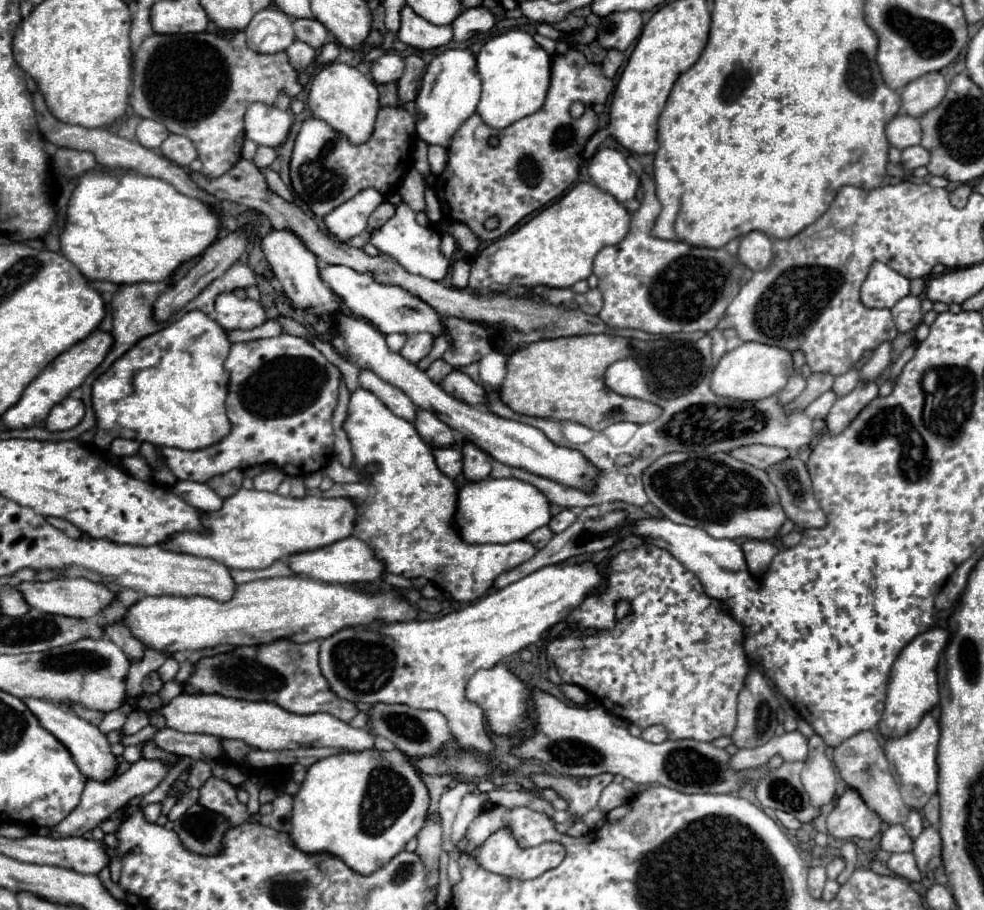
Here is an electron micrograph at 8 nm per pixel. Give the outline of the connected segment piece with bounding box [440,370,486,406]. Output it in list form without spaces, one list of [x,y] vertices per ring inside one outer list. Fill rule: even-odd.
[[[452,370],[448,374],[448,378],[444,378],[440,382],[440,386],[454,398],[466,402],[466,404],[486,404],[486,394],[484,388],[476,382],[472,382],[472,378],[460,370]]]

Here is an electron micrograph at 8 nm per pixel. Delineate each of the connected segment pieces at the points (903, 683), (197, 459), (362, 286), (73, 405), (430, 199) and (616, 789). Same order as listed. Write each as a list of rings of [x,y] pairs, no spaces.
[[[930,628],[922,634],[918,634],[896,658],[886,690],[886,708],[878,722],[878,728],[886,740],[890,738],[902,738],[902,734],[908,734],[918,726],[918,722],[938,704],[940,692],[938,692],[938,662],[940,654],[948,644],[948,630],[944,628]]]
[[[290,334],[232,344],[224,366],[230,372],[226,410],[232,422],[232,432],[222,442],[196,452],[182,452],[178,448],[160,448],[164,456],[164,466],[170,468],[178,480],[192,480],[200,484],[206,484],[210,478],[222,476],[230,470],[236,468],[246,470],[254,464],[266,464],[266,462],[276,464],[288,476],[306,476],[310,472],[322,470],[328,464],[328,458],[332,456],[332,444],[334,444],[332,412],[338,404],[338,386],[342,378],[340,370],[332,362],[328,362],[322,356],[322,352],[318,352],[308,340]]]
[[[326,266],[320,270],[322,280],[336,292],[346,308],[358,316],[372,322],[382,334],[394,334],[394,332],[430,332],[438,336],[442,332],[442,318],[420,298],[408,294],[400,286],[386,286],[374,282],[372,274],[358,274],[356,270],[350,270],[348,266]]]
[[[66,398],[50,410],[46,420],[48,430],[70,430],[84,418],[84,402],[76,398]]]
[[[428,188],[426,190],[426,216],[430,218],[430,222],[432,224],[436,224],[436,222],[440,222],[440,204],[438,204],[438,198],[436,198],[436,194],[432,192],[432,188]]]
[[[612,782],[612,784],[602,792],[602,798],[600,798],[600,802],[598,802],[598,808],[600,808],[602,812],[610,812],[610,810],[626,804],[628,798],[630,798],[630,796],[628,796],[628,792],[624,790],[624,786],[618,784],[618,782]]]

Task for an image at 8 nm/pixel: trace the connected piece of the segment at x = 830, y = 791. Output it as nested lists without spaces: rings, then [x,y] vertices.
[[[814,734],[810,738],[810,754],[802,770],[802,784],[810,796],[810,804],[816,808],[830,804],[836,796],[836,774],[824,750],[824,740],[818,734]]]

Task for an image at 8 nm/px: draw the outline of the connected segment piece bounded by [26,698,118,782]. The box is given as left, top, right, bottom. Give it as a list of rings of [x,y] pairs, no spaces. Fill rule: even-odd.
[[[30,698],[26,700],[26,706],[30,706],[30,710],[38,716],[40,724],[52,732],[72,754],[74,762],[78,764],[80,772],[90,778],[90,780],[98,780],[98,782],[106,782],[106,780],[112,780],[116,776],[116,770],[118,770],[118,762],[116,762],[116,756],[112,754],[112,748],[106,740],[106,734],[100,732],[98,726],[90,724],[88,720],[76,716],[76,714],[70,714],[68,708],[64,706],[58,706],[56,702],[50,702],[50,700],[36,700],[36,698]]]

